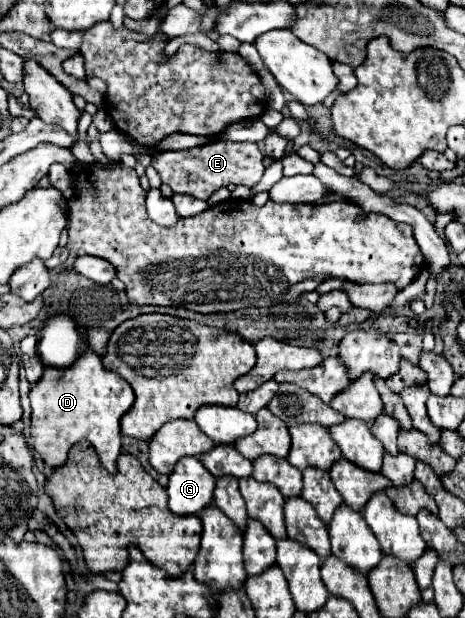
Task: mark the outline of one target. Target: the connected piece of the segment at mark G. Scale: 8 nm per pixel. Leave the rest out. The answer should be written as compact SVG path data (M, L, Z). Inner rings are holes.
M183 458L169 476L169 508L177 516L193 516L213 504L215 478L197 458Z

